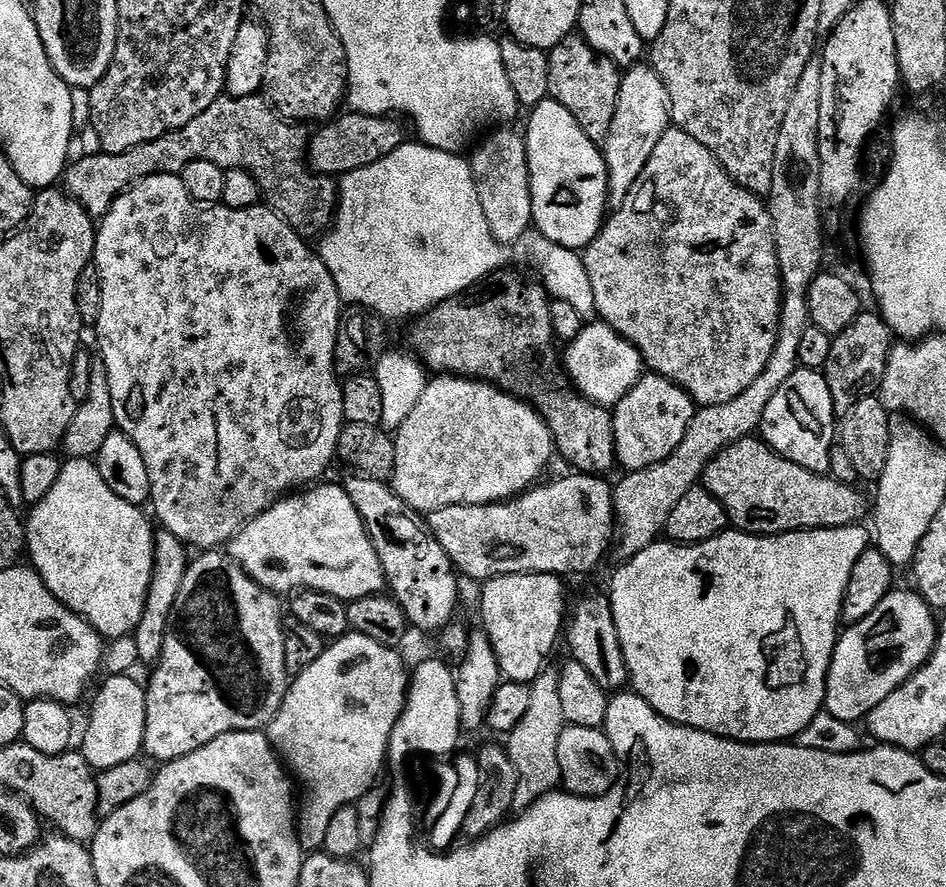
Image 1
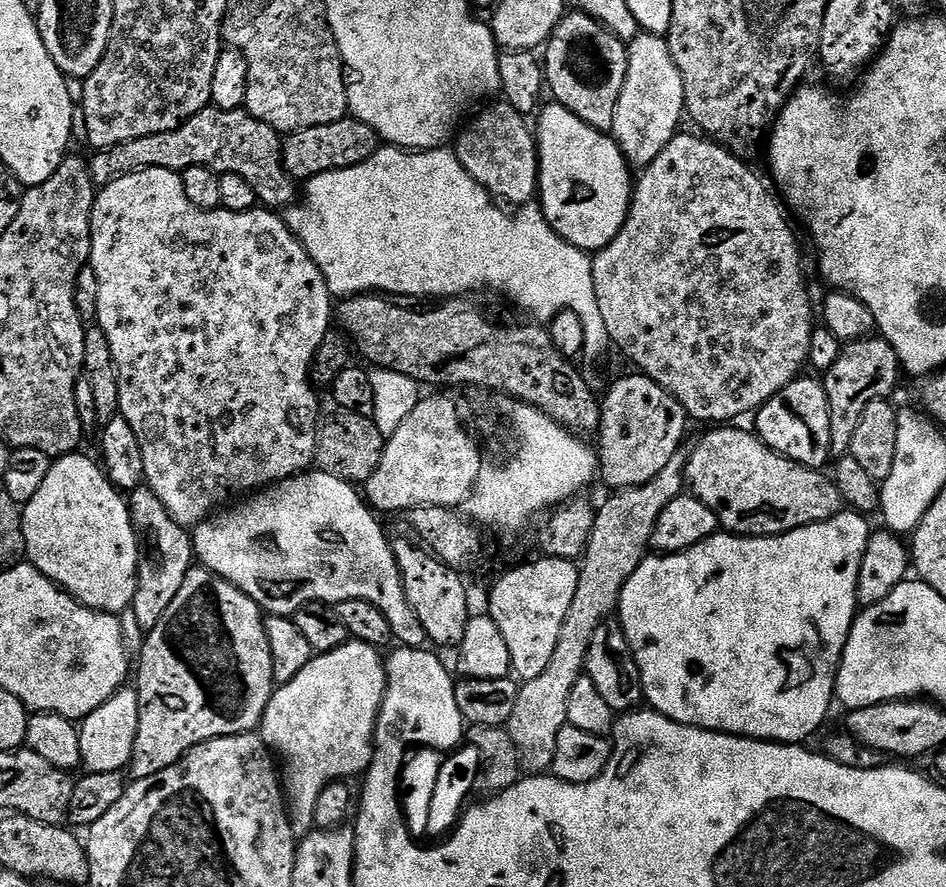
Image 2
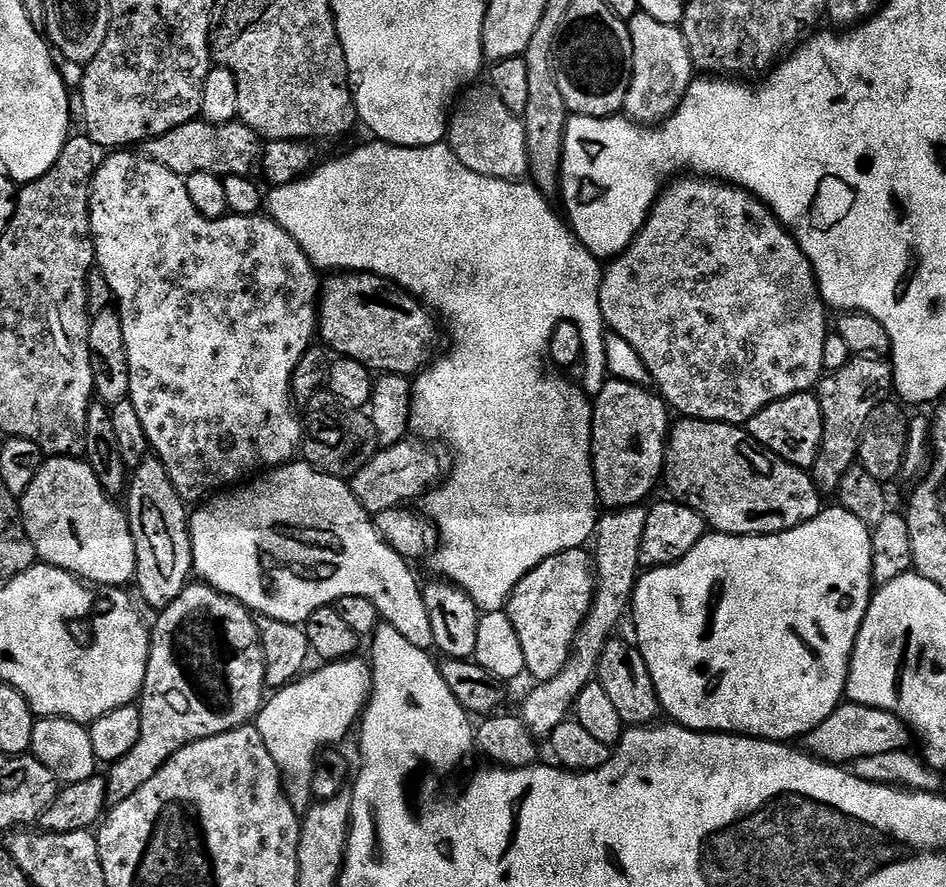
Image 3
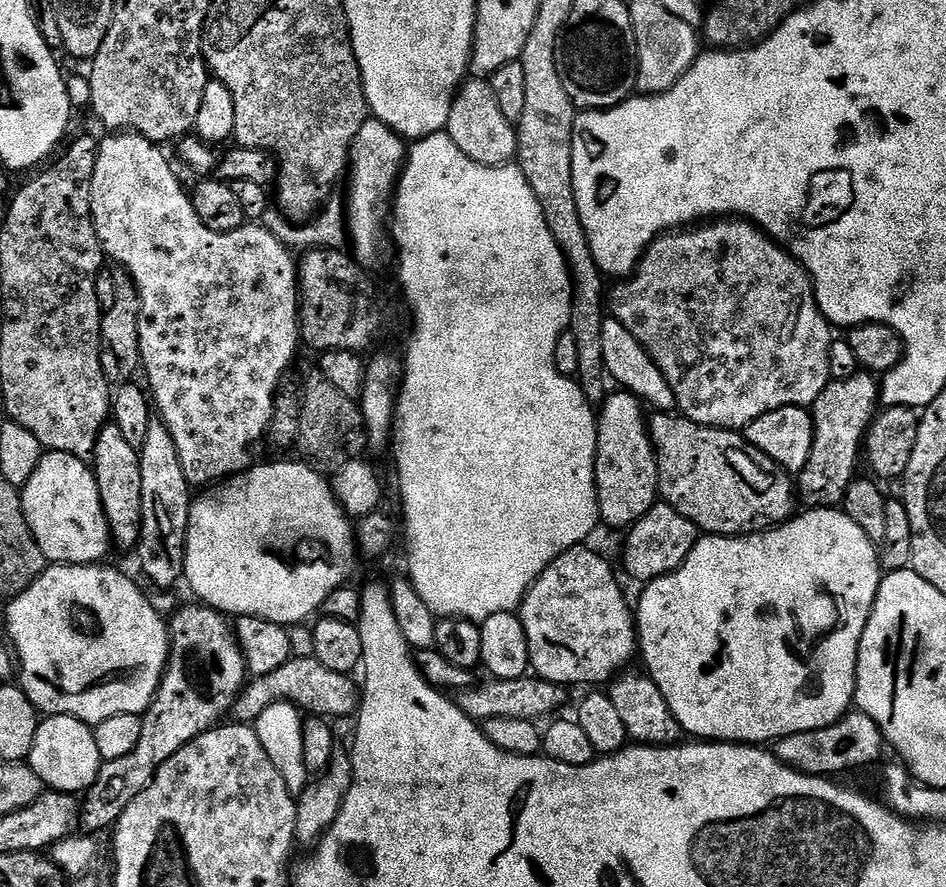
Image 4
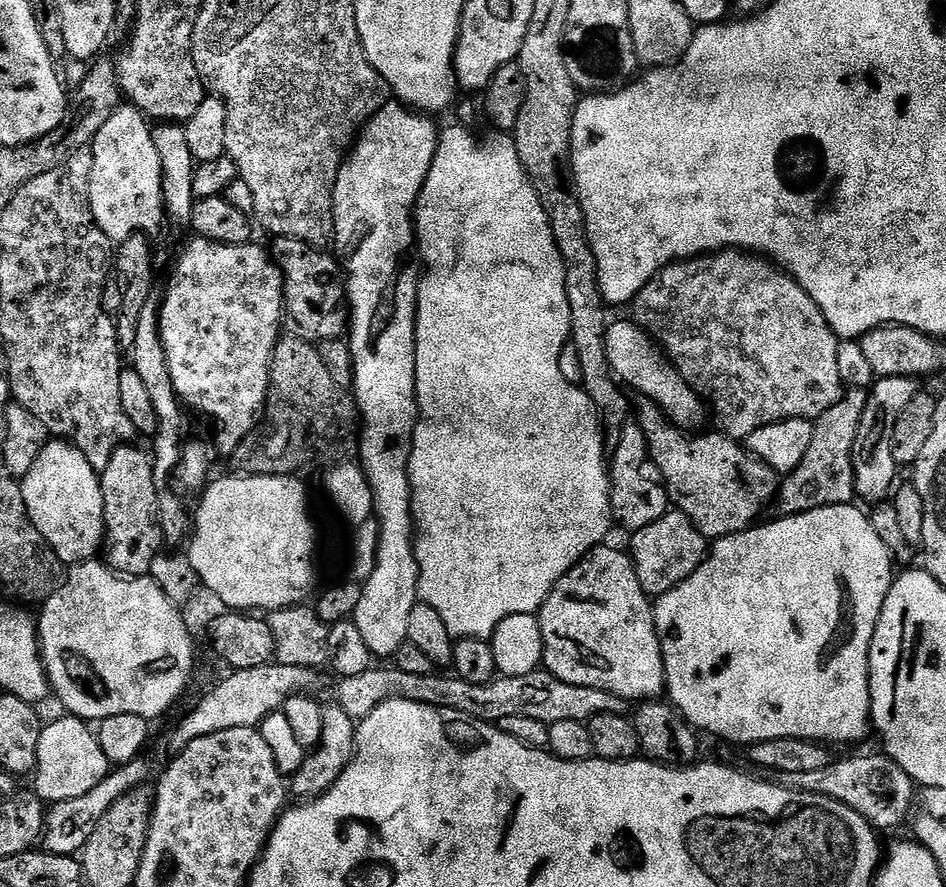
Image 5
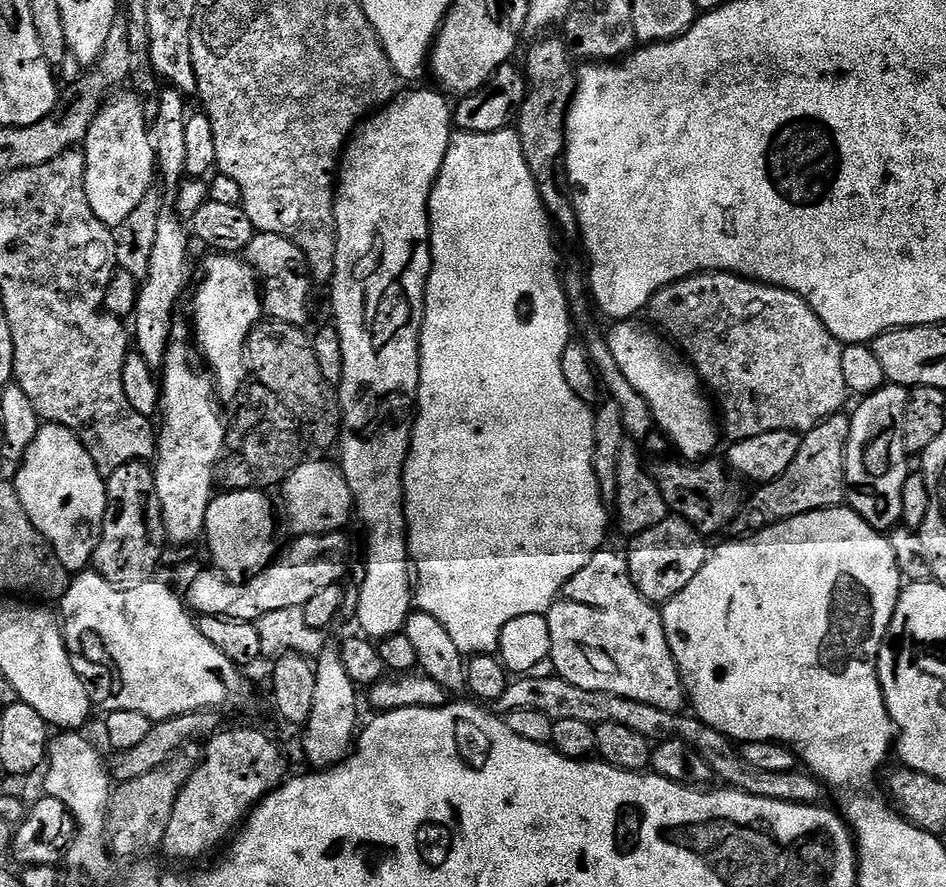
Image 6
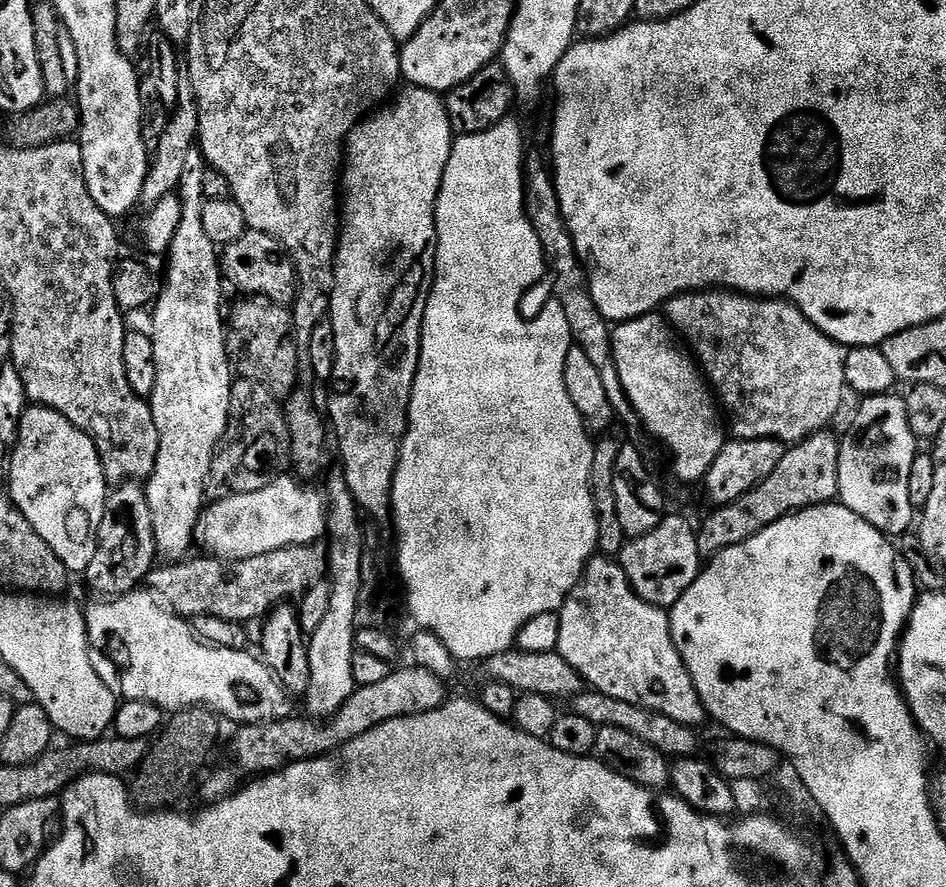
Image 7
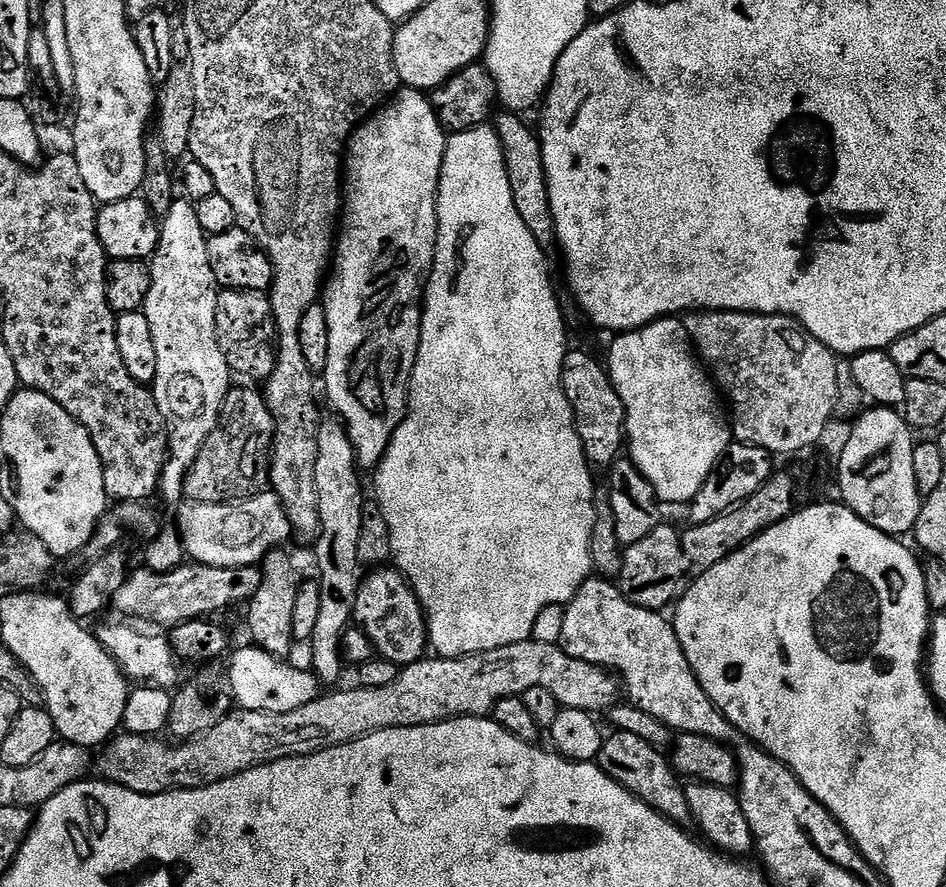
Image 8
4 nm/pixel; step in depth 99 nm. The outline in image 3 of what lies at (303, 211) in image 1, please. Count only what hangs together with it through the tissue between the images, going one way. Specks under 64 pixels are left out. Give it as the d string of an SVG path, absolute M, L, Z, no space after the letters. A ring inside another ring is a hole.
M197 118L157 136L142 144L143 155L156 160L166 170L185 177L205 172L221 178L226 176L253 175L262 155L262 140L250 126L233 122L231 124L211 124L209 120Z

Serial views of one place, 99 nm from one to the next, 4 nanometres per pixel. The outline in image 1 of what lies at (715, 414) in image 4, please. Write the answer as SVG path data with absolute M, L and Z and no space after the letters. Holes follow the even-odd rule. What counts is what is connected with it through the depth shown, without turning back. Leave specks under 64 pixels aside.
M669 126L658 138L658 146L654 146L654 154L650 154L650 162L642 170L638 182L626 194L626 202L615 209L607 217L606 223L600 233L583 249L586 274L590 274L590 290L594 290L594 306L596 316L605 324L615 330L617 336L626 338L640 351L644 359L645 369L649 373L666 378L676 384L700 408L722 406L726 402L734 402L742 390L752 385L766 370L766 364L776 352L776 329L780 327L780 307L784 301L784 284L780 280L780 267L778 266L778 250L774 244L774 230L772 219L768 213L768 205L759 196L750 190L738 186L726 174L720 161L702 142L690 138L681 128Z

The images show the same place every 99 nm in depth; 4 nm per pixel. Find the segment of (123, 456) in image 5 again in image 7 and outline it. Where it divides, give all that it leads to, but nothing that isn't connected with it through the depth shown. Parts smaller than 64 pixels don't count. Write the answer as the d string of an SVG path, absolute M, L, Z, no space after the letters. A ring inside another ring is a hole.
M136 482L115 487L108 495L103 520L99 524L95 554L84 579L92 591L102 594L101 597L124 596L135 591L147 579L157 558L153 519L145 489Z

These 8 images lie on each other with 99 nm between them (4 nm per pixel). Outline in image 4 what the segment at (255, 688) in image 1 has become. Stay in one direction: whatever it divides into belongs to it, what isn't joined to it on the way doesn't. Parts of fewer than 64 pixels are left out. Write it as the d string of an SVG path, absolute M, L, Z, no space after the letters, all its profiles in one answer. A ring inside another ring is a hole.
M193 603L189 608L182 609L176 617L171 617L172 652L168 656L168 668L160 680L152 705L142 717L142 738L138 746L134 746L134 750L130 750L130 754L122 758L103 761L100 779L83 793L78 824L85 833L107 833L118 822L126 806L130 806L130 802L134 802L134 798L138 798L138 794L142 794L142 790L150 786L154 774L158 774L160 767L170 757L178 754L178 750L182 750L182 746L186 746L194 738L217 727L231 713L236 699L240 697L240 691L249 679L248 667L240 645L236 643L236 634L229 617L204 603Z

